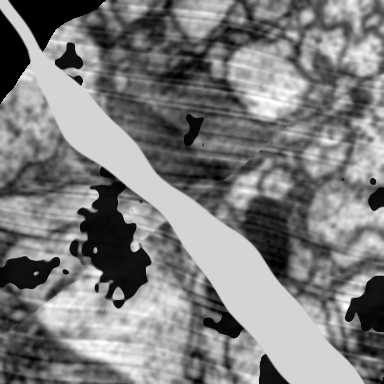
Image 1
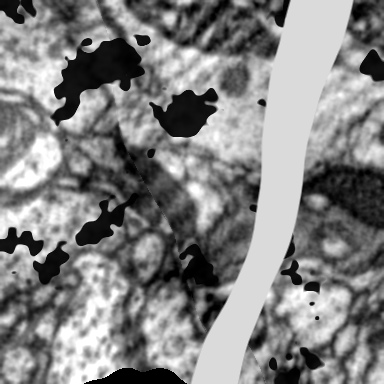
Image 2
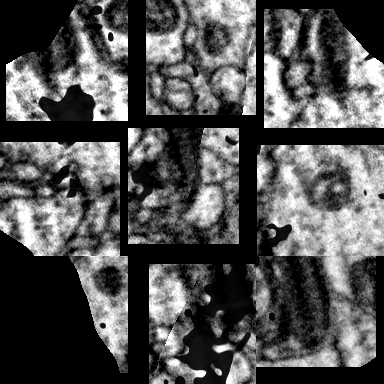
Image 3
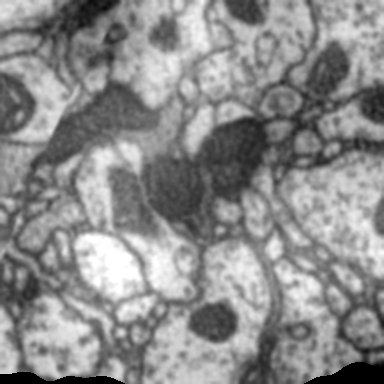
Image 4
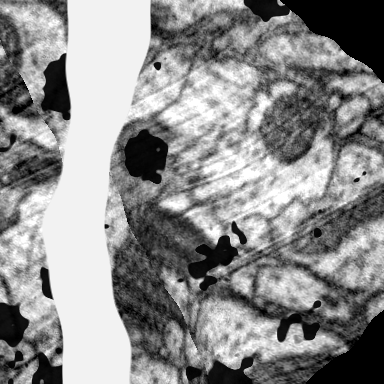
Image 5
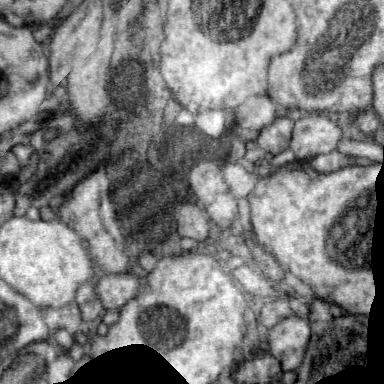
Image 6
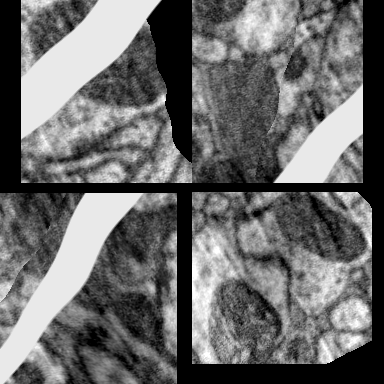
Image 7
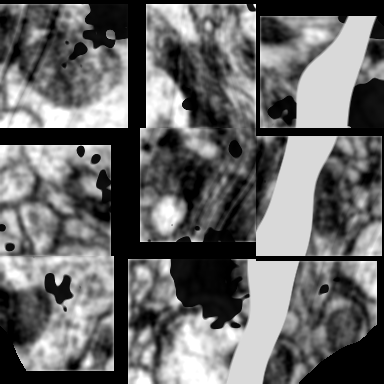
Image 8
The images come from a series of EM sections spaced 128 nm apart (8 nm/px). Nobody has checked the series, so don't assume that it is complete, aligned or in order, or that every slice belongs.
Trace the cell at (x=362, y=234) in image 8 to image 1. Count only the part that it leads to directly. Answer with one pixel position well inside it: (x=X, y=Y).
(x=265, y=76)

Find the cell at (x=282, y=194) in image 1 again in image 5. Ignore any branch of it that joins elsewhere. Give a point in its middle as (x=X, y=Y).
(x=174, y=338)

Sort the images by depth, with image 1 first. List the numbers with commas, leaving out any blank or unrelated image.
1, 2, 3, 4, 5, 6, 7, 8

